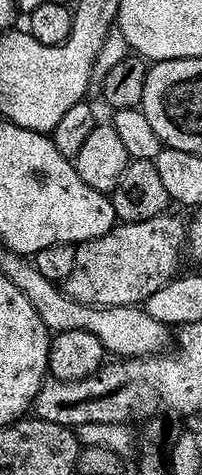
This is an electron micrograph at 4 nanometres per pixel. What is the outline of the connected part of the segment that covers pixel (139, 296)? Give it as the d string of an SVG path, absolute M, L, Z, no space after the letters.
M173 214L146 222L118 222L109 232L76 248L74 270L62 282L64 292L90 306L139 305L177 275L180 252L186 248L186 224Z

